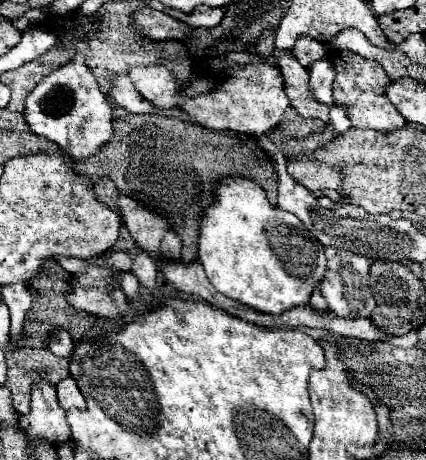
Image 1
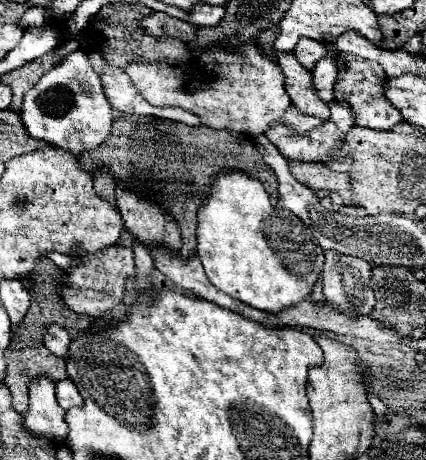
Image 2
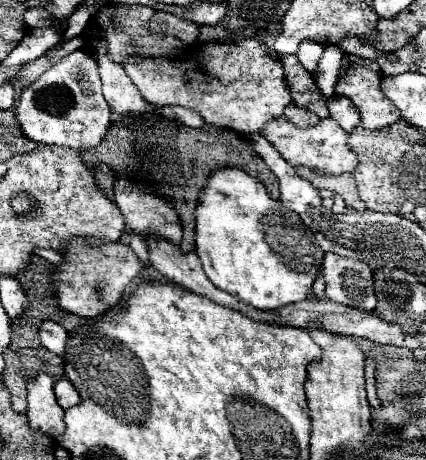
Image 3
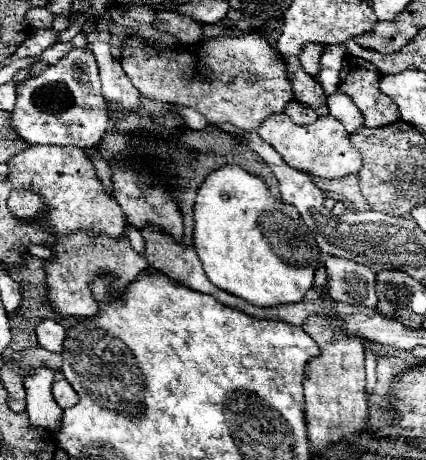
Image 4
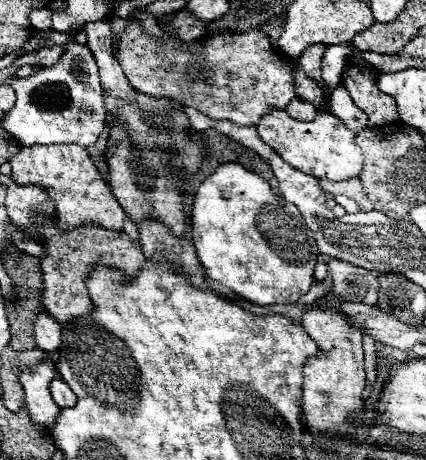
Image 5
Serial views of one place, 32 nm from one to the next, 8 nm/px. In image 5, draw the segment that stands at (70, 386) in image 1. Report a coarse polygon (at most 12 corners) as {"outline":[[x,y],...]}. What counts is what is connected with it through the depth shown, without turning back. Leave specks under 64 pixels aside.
{"outline":[[62,378],[50,382],[50,394],[60,408],[76,406],[76,394]]}

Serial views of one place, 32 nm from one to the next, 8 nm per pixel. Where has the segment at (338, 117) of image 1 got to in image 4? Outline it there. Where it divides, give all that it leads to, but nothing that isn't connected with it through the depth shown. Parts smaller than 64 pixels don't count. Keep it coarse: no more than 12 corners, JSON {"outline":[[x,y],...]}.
{"outline":[[344,92],[328,96],[330,114],[344,128],[364,126],[362,112]]}

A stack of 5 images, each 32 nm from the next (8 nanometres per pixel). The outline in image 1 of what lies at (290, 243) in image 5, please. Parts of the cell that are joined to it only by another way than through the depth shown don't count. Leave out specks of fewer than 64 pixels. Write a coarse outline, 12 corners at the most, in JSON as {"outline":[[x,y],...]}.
{"outline":[[220,180],[198,258],[224,296],[306,304],[324,246],[256,180]]}

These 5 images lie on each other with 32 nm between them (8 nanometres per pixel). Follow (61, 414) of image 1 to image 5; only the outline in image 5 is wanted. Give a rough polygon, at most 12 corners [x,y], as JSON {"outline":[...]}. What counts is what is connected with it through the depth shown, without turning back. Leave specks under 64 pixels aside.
{"outline":[[50,360],[22,366],[30,418],[46,428],[60,412],[50,396],[56,368]]}

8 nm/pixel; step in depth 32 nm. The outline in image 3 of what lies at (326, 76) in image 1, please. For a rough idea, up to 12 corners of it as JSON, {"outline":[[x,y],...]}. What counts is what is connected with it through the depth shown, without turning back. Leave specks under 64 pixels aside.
{"outline":[[328,46],[316,84],[324,98],[334,94],[344,50]]}

